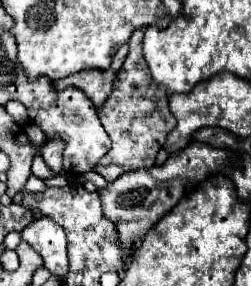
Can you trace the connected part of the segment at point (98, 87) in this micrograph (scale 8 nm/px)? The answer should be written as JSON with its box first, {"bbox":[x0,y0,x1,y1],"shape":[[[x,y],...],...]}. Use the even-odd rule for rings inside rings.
{"bbox":[52,45,128,107],"shape":[[[128,45],[118,49],[118,53],[114,55],[114,61],[108,67],[108,71],[80,71],[80,75],[70,75],[68,79],[56,79],[56,83],[52,83],[52,85],[56,87],[56,91],[76,85],[76,89],[84,91],[96,107],[102,107],[108,93],[114,87],[116,73],[120,71],[126,55],[128,55]]]}

